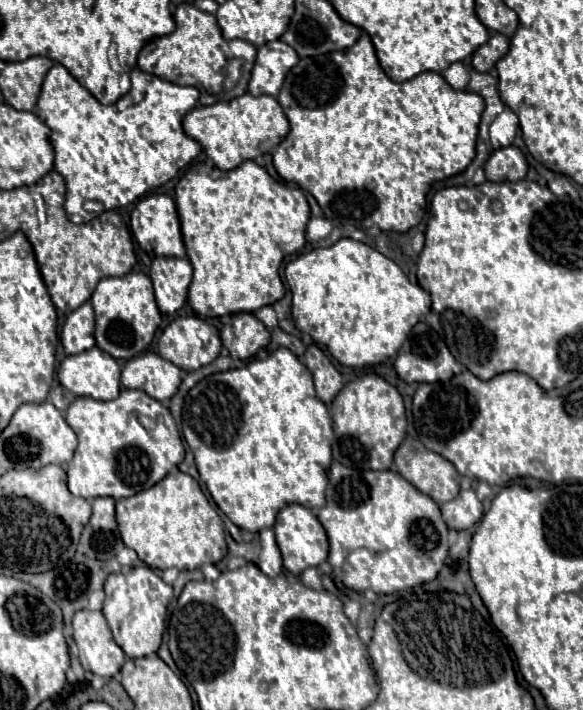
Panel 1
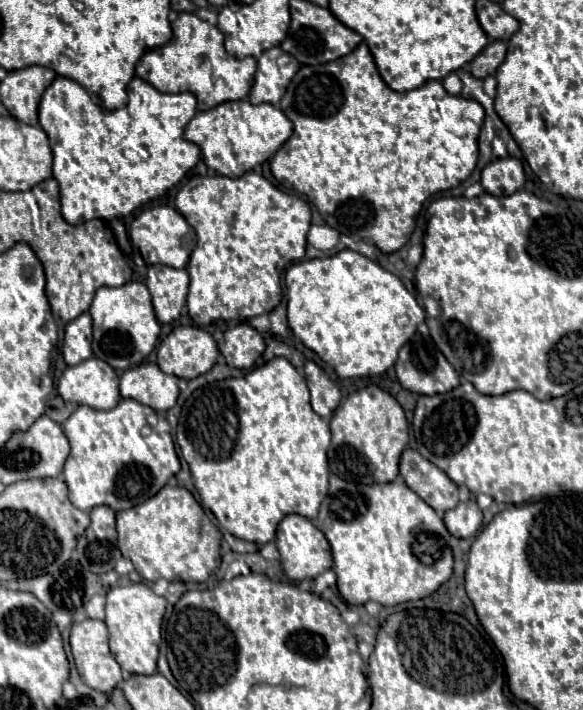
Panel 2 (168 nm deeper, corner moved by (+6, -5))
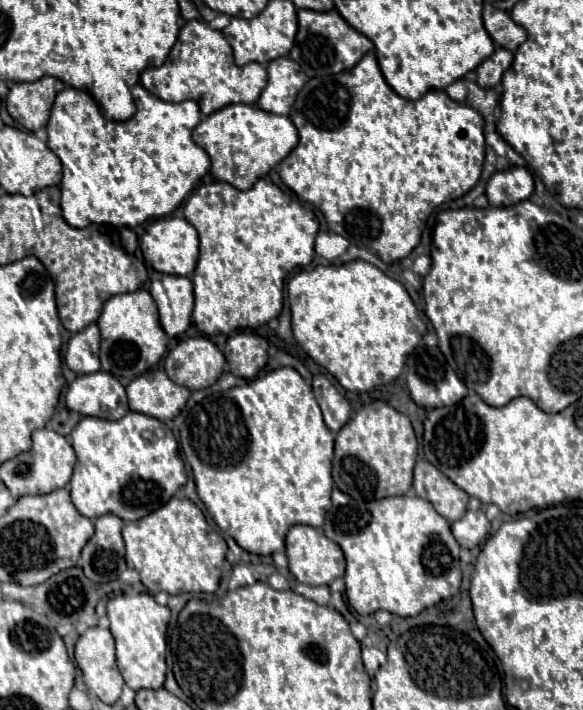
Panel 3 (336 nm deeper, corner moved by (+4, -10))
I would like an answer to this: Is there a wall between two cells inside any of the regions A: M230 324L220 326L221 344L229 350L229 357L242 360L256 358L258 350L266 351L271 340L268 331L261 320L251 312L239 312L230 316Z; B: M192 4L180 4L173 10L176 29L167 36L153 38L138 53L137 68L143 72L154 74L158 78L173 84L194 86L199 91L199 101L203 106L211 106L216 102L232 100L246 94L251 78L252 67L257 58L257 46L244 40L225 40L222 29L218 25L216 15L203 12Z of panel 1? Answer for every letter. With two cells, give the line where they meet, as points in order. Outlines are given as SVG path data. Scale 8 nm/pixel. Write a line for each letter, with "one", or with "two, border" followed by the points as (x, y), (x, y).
A: one
B: one

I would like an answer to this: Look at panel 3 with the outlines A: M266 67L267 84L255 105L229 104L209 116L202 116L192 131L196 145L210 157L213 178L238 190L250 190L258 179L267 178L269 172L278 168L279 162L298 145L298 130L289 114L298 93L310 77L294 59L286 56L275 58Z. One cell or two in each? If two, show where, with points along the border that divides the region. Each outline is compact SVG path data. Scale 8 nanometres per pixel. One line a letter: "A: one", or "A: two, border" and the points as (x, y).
A: two, border (254, 105), (272, 113), (288, 115)

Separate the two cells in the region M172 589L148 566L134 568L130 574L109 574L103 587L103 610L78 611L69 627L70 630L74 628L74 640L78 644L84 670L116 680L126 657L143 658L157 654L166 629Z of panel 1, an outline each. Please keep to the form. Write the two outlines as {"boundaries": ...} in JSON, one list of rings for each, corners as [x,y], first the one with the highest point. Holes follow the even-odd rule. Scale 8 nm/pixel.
{"boundaries":[[[[148,566],[134,568],[130,574],[109,574],[103,587],[105,602],[101,612],[108,620],[114,642],[122,648],[125,657],[143,658],[157,654],[166,629],[172,589]]],[[[85,609],[76,612],[73,617],[69,628],[74,628],[74,640],[78,644],[84,670],[116,680],[126,657],[122,648],[114,642],[106,616],[101,611]]]]}

